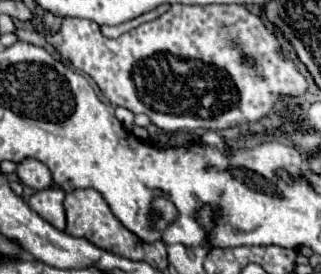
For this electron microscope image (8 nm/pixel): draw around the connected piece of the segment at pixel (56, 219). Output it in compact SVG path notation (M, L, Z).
M42 189L42 191L36 191L28 205L32 211L36 211L44 221L48 221L52 227L64 231L66 229L66 215L64 215L64 207L62 207L62 201L64 201L66 193L64 191L54 191L54 189Z

